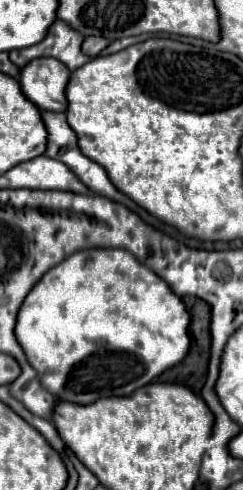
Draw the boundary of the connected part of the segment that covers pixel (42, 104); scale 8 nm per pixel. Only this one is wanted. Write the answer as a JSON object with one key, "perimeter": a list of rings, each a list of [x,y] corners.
{"perimeter":[[[37,58],[21,68],[19,84],[29,102],[39,110],[65,112],[65,86],[69,80],[69,70],[55,58]]]}

